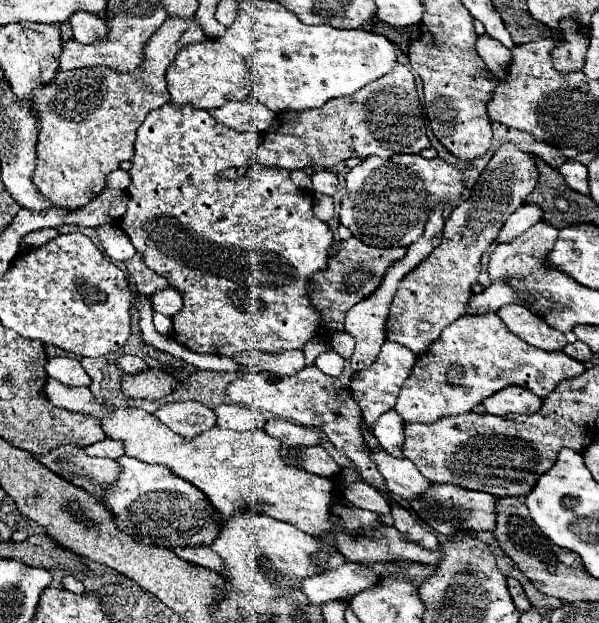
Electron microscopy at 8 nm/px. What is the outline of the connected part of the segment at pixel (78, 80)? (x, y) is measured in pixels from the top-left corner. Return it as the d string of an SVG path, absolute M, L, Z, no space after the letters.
M167 17L147 41L145 63L133 75L117 75L105 67L59 71L49 87L39 87L37 111L41 117L33 183L43 197L67 209L83 207L95 199L105 187L105 177L119 169L121 161L131 159L135 131L149 111L171 99L163 77L167 63L175 59L181 47L201 41L205 41L205 33L195 17Z

